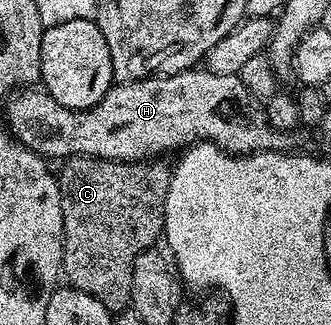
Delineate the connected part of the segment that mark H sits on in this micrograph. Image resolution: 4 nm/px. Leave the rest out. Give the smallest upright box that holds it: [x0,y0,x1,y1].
[18,69,306,161]

